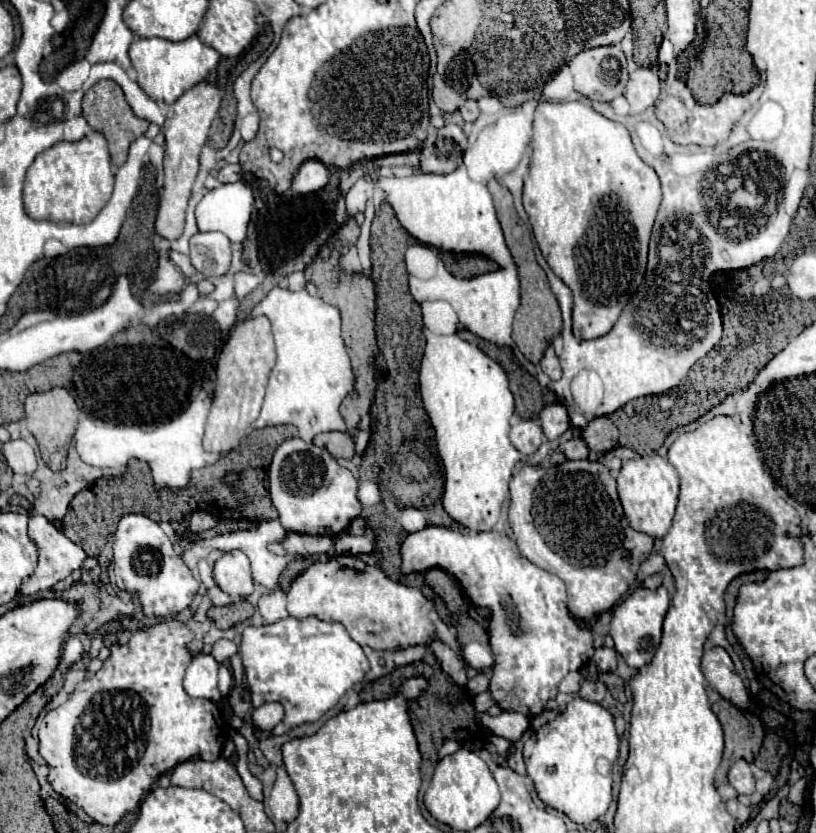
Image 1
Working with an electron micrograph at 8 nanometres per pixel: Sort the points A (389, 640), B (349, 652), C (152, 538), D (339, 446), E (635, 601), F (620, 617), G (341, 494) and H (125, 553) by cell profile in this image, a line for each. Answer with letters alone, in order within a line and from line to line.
A
B
C H
D
E F
G

